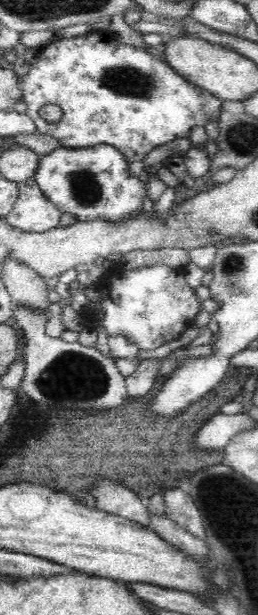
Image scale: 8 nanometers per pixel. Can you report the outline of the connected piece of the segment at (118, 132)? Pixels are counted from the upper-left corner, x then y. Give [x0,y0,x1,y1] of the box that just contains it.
[19,30,227,162]

